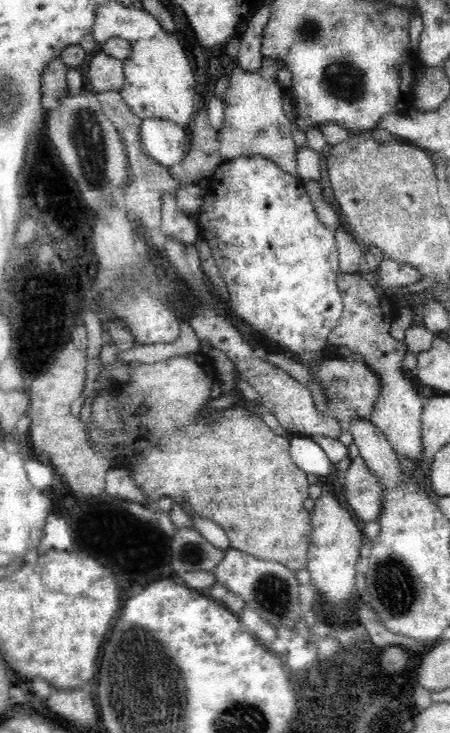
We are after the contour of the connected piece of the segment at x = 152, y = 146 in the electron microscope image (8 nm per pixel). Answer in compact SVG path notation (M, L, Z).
M144 118L140 126L140 142L144 142L148 156L172 170L172 166L186 154L184 128L178 122L164 118Z

